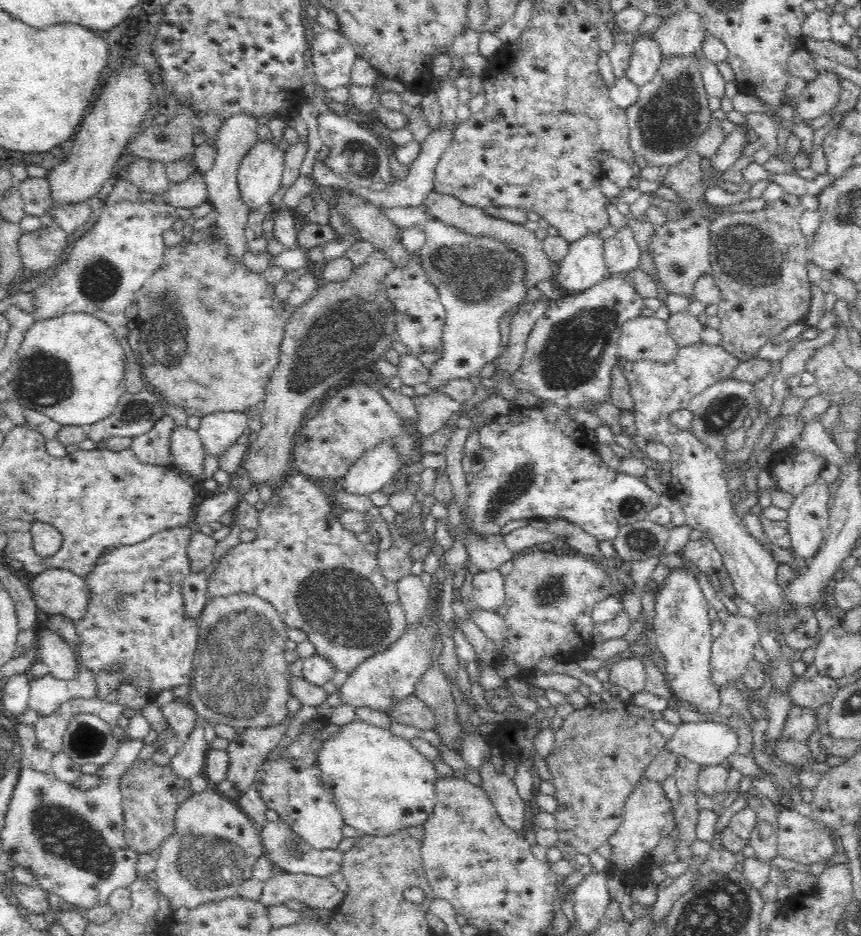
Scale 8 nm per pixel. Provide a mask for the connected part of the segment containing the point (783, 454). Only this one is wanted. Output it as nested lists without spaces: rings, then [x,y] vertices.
[[[802,435],[797,436],[788,447],[768,459],[767,472],[776,480],[776,488],[794,497],[800,496],[804,488],[820,482],[820,474],[828,464],[824,453],[804,447],[802,440]]]

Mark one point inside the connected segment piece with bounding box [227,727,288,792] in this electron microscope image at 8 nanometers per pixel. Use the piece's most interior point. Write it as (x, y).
(248, 750)

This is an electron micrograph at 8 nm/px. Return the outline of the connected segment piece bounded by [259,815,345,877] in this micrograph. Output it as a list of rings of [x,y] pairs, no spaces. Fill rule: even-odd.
[[[280,815],[276,820],[266,819],[259,827],[259,835],[264,854],[276,866],[277,871],[287,874],[310,874],[311,876],[328,877],[339,872],[344,853],[340,848],[314,848],[300,833],[292,829]]]

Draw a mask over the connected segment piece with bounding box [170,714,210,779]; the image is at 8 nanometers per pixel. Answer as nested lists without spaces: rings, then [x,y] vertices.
[[[196,714],[194,728],[190,730],[184,746],[171,757],[170,763],[174,767],[174,772],[181,777],[190,779],[194,775],[203,774],[207,752],[210,748],[208,742],[206,742],[204,723],[203,718]]]

